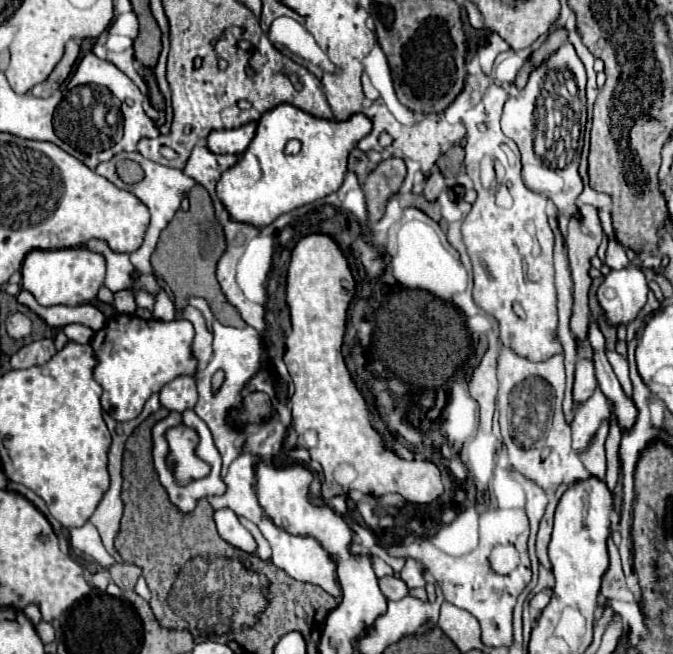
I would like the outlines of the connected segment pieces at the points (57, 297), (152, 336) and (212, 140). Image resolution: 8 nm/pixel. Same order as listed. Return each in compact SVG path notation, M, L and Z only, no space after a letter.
M83 247L73 249L55 249L55 251L31 251L21 267L21 287L41 303L41 305L69 305L89 303L97 297L99 287L103 285L105 259L99 253L93 253Z
M115 315L107 321L103 329L99 329L93 339L93 355L97 359L97 365L93 367L93 379L103 387L101 395L101 405L103 409L117 421L129 421L143 411L145 401L153 395L159 393L161 387L169 381L173 381L179 375L195 375L197 361L191 355L191 343L193 343L193 325L187 319L179 321L145 321L135 315Z
M255 123L237 127L235 131L211 131L207 137L207 149L215 153L241 155L255 135Z

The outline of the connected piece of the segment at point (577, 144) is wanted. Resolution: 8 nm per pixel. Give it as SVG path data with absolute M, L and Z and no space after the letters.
M567 41L531 71L525 89L505 103L501 117L503 133L513 139L521 151L521 175L525 185L531 191L549 193L549 199L555 203L559 213L567 217L577 215L575 199L577 193L583 191L577 169L587 121L585 85L585 67L577 57L575 47Z

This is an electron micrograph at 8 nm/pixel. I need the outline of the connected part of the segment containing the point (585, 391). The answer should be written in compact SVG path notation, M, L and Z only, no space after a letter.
M583 359L577 363L577 371L575 371L575 389L573 389L573 397L575 403L581 403L585 399L589 399L593 395L597 387L597 379L595 379L595 367L591 359Z

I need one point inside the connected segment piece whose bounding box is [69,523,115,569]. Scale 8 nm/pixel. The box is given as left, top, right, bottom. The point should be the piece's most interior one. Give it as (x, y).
(85, 539)

